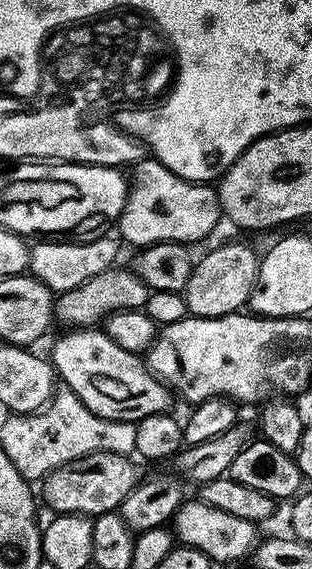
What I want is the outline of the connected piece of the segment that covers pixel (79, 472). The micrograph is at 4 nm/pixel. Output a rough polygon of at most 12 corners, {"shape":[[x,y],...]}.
{"shape":[[97,452],[51,473],[62,516],[117,512],[142,483],[127,456]]}

